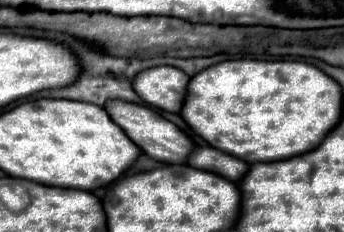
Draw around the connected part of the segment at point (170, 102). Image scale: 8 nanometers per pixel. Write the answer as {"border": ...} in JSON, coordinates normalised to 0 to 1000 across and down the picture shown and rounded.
{"border":[[[456,284],[398,319],[387,379],[439,457],[480,483],[526,483],[549,328],[509,284]]]}

